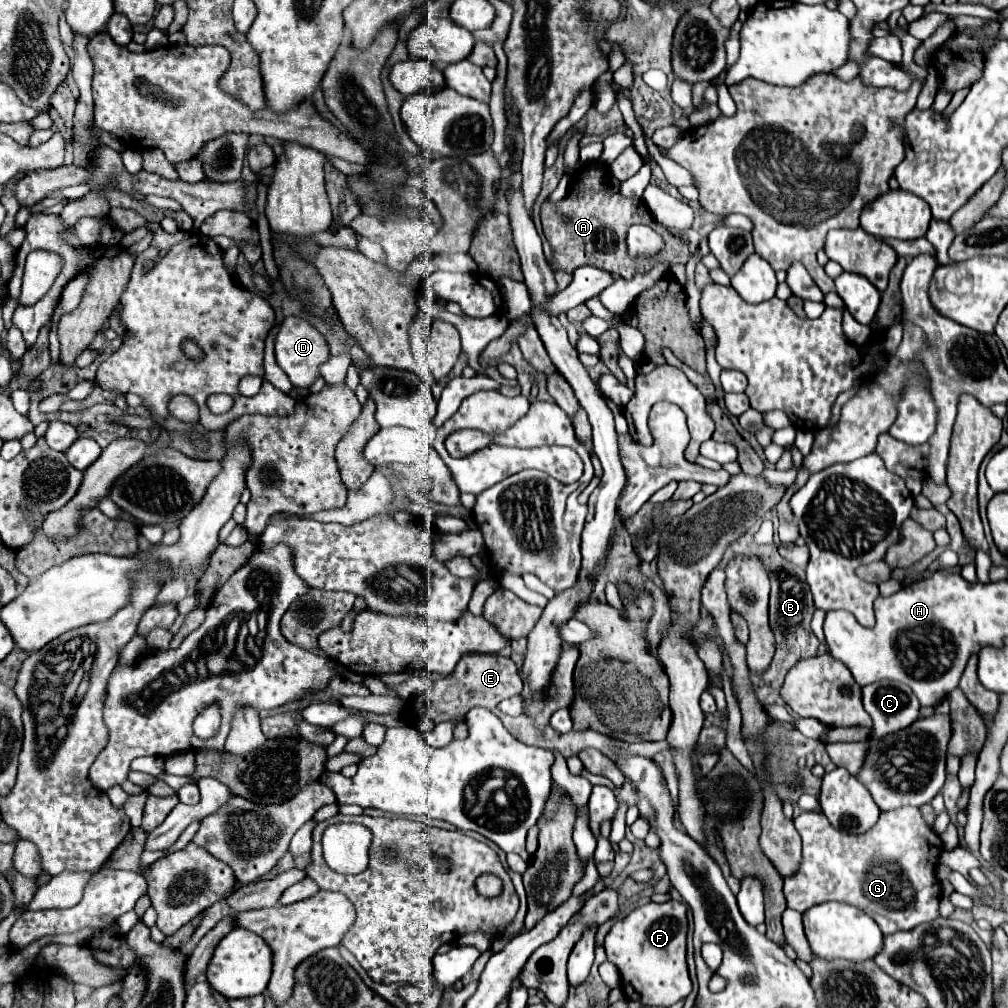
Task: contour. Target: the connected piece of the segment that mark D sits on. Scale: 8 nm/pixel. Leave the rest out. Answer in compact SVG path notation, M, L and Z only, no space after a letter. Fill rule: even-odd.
M288 316L282 320L278 336L276 336L276 362L288 374L290 382L296 388L308 388L320 378L320 364L330 360L330 346L326 338L304 318Z

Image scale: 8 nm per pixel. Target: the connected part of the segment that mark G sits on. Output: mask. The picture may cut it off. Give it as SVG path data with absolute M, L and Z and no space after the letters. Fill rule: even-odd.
M900 808L880 814L880 820L864 834L844 834L832 828L822 812L802 812L794 818L794 826L802 836L802 866L796 876L784 880L784 896L788 908L806 912L814 904L822 902L844 902L864 910L882 930L884 936L898 930L910 930L918 924L932 922L938 918L940 904L940 882L934 876L938 864L938 852L942 852L942 840L928 828L918 808Z

